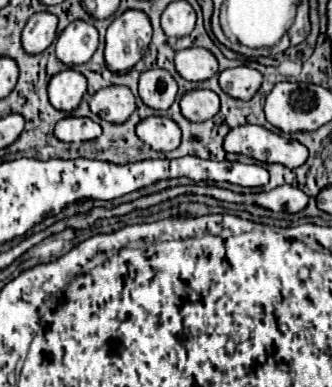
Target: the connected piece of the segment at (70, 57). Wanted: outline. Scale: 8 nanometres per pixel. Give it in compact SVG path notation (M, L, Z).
M82 19L72 21L56 41L56 57L72 67L86 63L98 49L98 29Z

